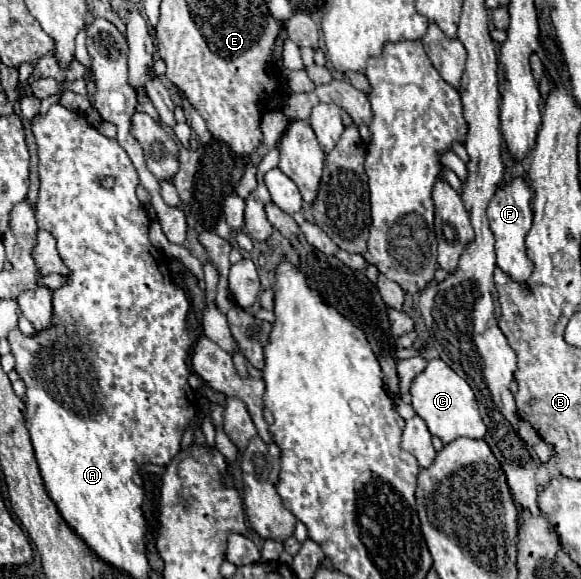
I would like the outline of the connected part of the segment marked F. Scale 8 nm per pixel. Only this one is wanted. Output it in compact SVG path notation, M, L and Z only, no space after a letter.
M515 179L509 185L497 189L497 193L493 195L489 209L487 209L489 227L495 235L497 267L503 273L507 273L513 281L521 283L525 289L529 289L529 277L533 273L533 263L531 263L531 259L527 255L527 247L525 247L525 235L531 229L531 221L533 221L531 197L533 197L533 191L531 191L529 183L525 179Z

